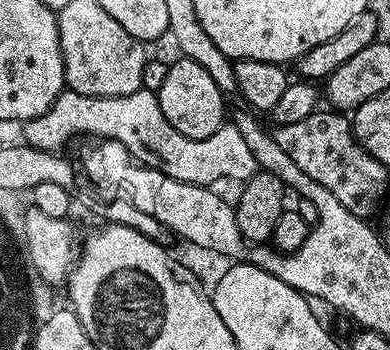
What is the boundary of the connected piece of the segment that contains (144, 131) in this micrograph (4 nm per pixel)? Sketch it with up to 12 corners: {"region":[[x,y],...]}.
{"region":[[69,89],[21,124],[58,151],[73,135],[115,139],[178,182],[242,180],[260,168],[240,129],[184,137],[153,91]]}

